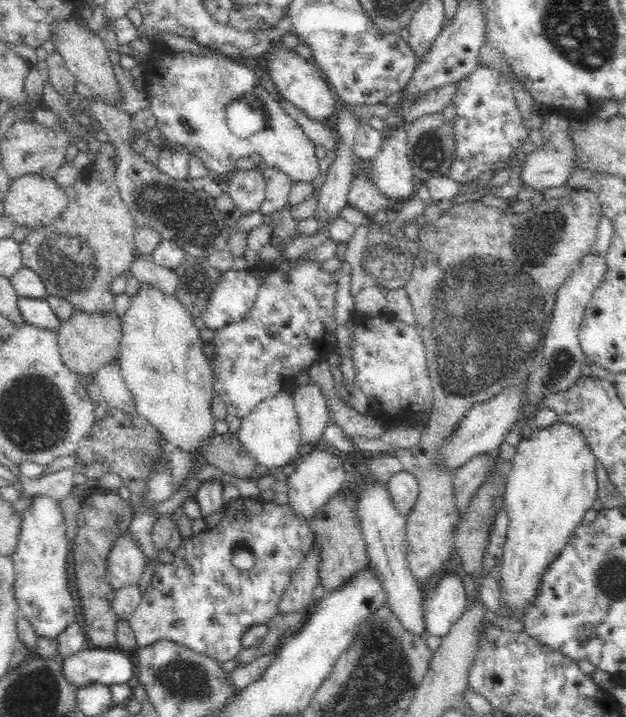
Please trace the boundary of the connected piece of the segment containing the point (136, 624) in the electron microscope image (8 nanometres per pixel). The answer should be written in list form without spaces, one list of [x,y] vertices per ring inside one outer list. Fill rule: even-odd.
[[[250,497],[232,499],[223,506],[221,513],[221,521],[214,528],[184,538],[174,552],[167,553],[155,564],[152,581],[146,586],[138,608],[128,618],[138,648],[168,639],[224,662],[234,659],[242,650],[241,636],[248,628],[266,624],[277,613],[294,569],[315,538],[312,523],[299,522],[290,513],[288,503],[280,505]],[[239,548],[246,548],[254,556],[250,570],[240,570],[232,564],[232,554]]]

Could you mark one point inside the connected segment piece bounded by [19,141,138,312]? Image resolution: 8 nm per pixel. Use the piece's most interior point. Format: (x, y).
(78, 256)

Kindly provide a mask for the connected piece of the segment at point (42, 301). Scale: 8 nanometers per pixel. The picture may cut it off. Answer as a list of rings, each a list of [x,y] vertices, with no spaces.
[[[19,296],[18,307],[27,324],[45,328],[50,332],[58,332],[61,320],[50,307],[47,298],[26,298]]]

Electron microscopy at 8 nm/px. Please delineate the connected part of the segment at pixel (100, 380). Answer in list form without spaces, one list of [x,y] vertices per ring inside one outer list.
[[[118,360],[107,363],[91,379],[99,386],[103,400],[110,407],[120,407],[136,415],[133,396],[120,375]]]

